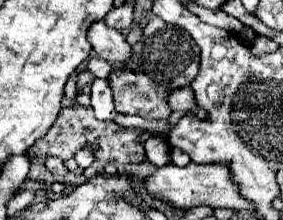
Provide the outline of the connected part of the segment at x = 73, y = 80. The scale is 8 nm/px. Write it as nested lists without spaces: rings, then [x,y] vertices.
[[[73,72],[69,79],[67,80],[67,83],[65,85],[65,96],[71,101],[72,106],[78,105],[78,102],[76,100],[78,92],[76,89],[76,84],[78,81],[78,75]]]

